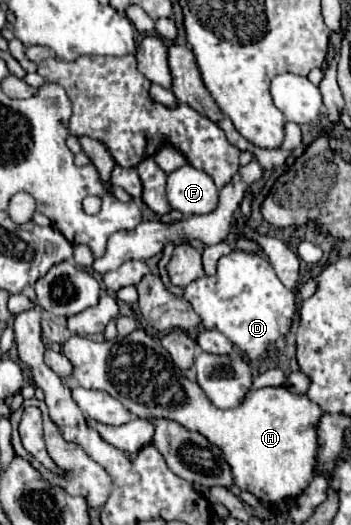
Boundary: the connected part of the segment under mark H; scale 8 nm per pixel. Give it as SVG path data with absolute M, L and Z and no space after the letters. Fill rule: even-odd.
M143 329L133 331L123 341L91 341L87 337L73 335L67 339L61 347L61 353L71 361L73 365L73 377L81 387L87 389L101 389L107 391L111 397L119 399L127 409L131 409L137 417L149 419L149 417L163 417L173 419L187 427L189 431L199 431L201 435L207 435L207 439L221 447L235 485L239 489L245 489L253 493L259 501L269 505L281 505L287 499L297 497L313 479L311 469L315 467L315 455L317 455L317 423L323 415L323 411L309 401L307 395L293 395L287 387L263 387L259 391L249 391L243 397L243 403L235 409L219 409L207 401L203 391L197 383L189 383L181 369L175 367L169 353L161 347L159 341L149 337ZM125 351L125 365L121 369L115 369L117 355Z

